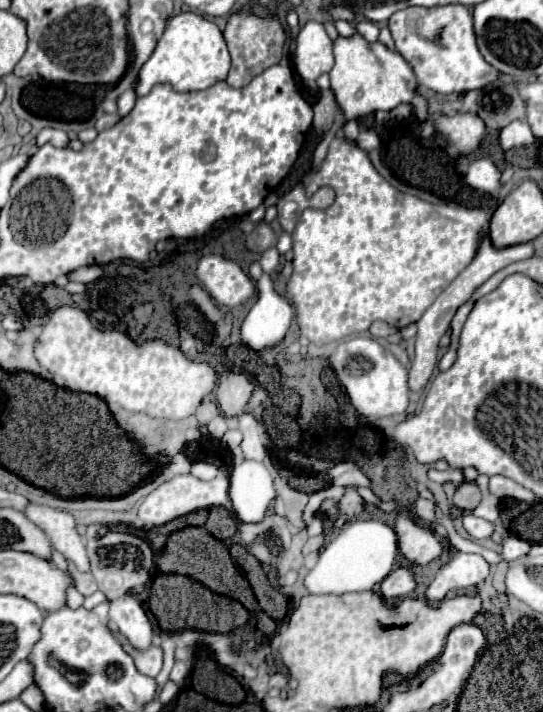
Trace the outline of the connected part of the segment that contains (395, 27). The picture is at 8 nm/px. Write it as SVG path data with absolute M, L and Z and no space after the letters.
M463 5L447 7L407 7L397 11L389 19L389 29L395 41L395 49L411 63L419 83L433 93L467 93L483 89L499 79L499 71L489 65L475 41L473 15Z

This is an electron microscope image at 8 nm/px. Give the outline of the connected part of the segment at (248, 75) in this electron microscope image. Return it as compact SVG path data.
M239 11L239 15L229 17L227 29L223 35L229 45L229 53L231 53L231 61L233 61L227 83L235 89L245 87L247 83L251 83L253 77L257 77L265 69L269 69L271 65L277 65L283 57L281 47L285 43L285 31L283 31L283 25L279 23L279 19L273 15L267 19L259 19L259 17L251 15L251 11Z

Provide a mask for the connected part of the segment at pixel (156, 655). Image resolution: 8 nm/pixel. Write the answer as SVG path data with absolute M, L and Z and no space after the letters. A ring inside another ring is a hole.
M109 627L111 629L111 633L113 633L113 637L123 645L123 649L133 657L133 661L135 661L135 667L143 673L143 675L149 675L149 677L157 677L157 673L159 673L159 663L163 665L163 651L161 651L161 647L149 647L149 649L145 649L145 651L137 651L135 647L131 647L131 643L115 629L115 627Z

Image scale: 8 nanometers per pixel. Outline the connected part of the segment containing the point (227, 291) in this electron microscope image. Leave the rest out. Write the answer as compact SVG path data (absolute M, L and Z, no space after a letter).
M205 255L199 261L195 275L217 305L225 305L229 309L245 303L255 293L255 285L243 269L221 255Z

